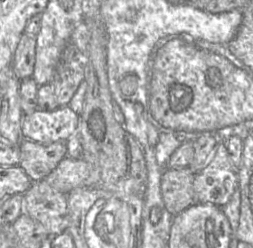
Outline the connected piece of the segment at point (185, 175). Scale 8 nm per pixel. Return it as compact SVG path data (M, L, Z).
M191 167L163 170L160 190L170 214L175 216L196 202L195 175Z

